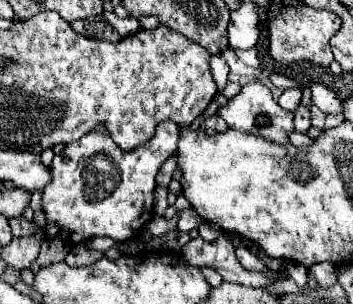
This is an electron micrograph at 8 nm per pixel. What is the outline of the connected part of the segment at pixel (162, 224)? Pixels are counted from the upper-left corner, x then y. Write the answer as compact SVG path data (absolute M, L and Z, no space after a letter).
M179 212L176 213L170 220L165 219L163 216L154 215L151 221L147 224L146 229L154 236L159 237L170 230L177 228L179 214Z

